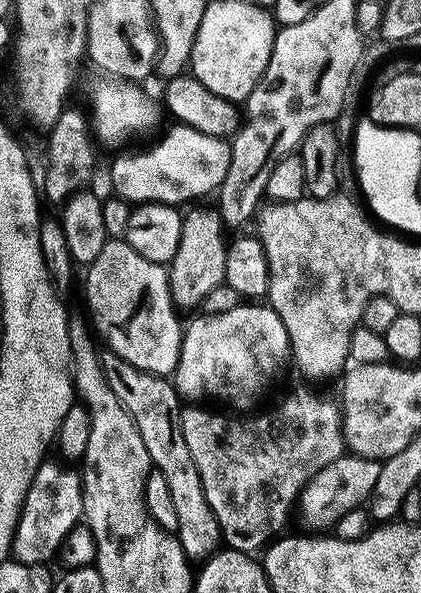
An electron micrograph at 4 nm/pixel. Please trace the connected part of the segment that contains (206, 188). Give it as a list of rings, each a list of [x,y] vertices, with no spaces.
[[[176,124],[148,152],[117,158],[111,167],[114,194],[132,204],[147,202],[169,206],[218,190],[231,165],[232,144],[222,136],[203,134],[185,124]]]

